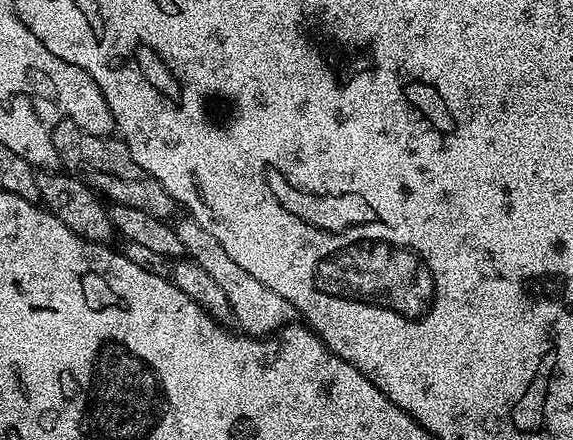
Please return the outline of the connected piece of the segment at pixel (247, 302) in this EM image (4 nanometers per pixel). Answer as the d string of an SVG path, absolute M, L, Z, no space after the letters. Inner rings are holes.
M186 215L183 218L183 221L175 220L173 227L183 244L185 256L189 260L200 263L200 267L204 267L204 271L208 271L208 276L215 283L220 283L224 295L228 295L228 303L232 303L237 328L243 334L265 339L270 334L283 329L285 325L295 324L296 314L292 303L288 303L288 299L276 295L276 291L264 287L264 283L260 283L260 279L248 275L248 271L244 271L244 267L239 267L228 256L228 251L224 251L223 245L217 241L216 235L212 235L212 231L208 231L205 227L200 227L200 223L195 217Z

